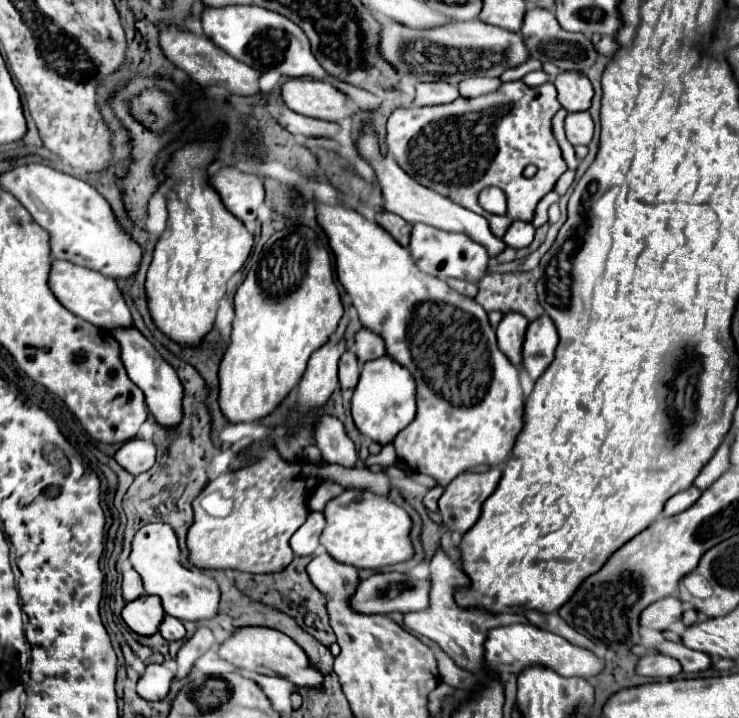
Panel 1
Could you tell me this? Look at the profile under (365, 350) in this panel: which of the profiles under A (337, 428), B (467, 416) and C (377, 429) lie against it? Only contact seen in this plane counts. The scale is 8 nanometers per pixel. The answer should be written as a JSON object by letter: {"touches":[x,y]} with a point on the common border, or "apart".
{"A":"apart","B":{"touches":[379,336]},"C":{"touches":[373,360]}}

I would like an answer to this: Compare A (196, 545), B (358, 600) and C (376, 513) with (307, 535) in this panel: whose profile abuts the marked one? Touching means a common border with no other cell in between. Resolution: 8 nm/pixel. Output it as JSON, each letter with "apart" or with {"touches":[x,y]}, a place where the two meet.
{"A":{"touches":[294,532]},"B":"apart","C":{"touches":[325,520]}}

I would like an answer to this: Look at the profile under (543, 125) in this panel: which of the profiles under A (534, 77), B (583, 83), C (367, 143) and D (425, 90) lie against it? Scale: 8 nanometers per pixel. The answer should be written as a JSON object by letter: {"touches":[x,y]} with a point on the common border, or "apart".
{"A":{"touches":[533,87]},"B":{"touches":[557,93]},"C":{"touches":[448,199]},"D":{"touches":[435,104]}}

